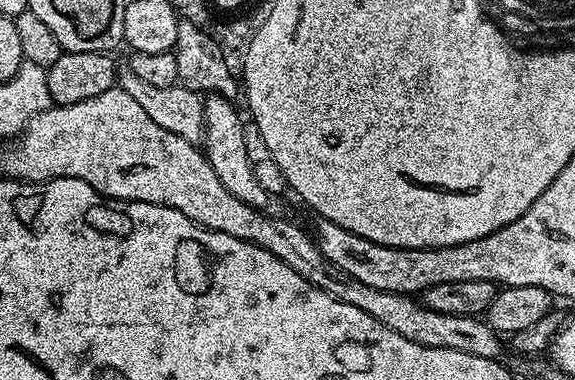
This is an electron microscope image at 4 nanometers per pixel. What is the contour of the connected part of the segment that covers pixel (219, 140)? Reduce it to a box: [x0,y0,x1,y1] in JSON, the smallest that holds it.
[201,94,269,208]

